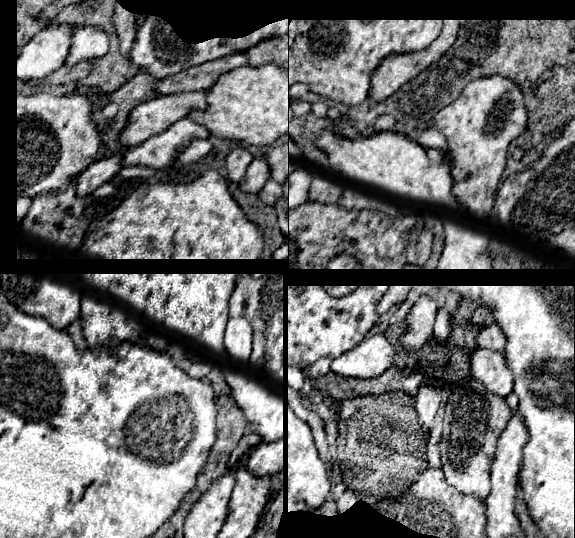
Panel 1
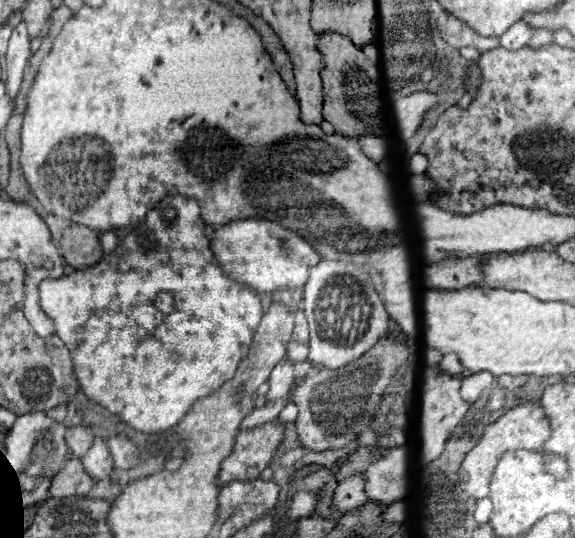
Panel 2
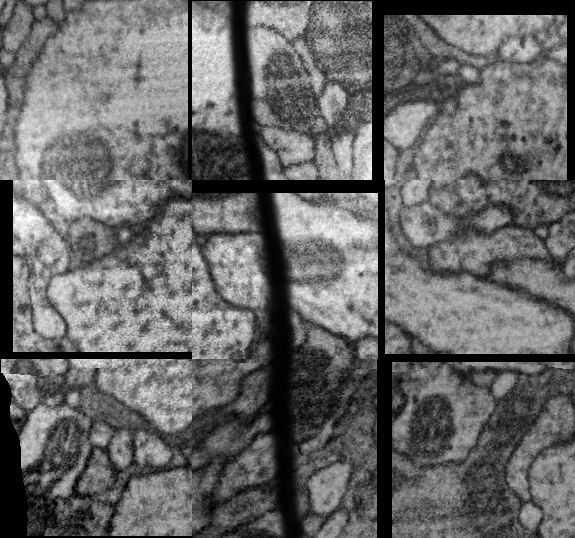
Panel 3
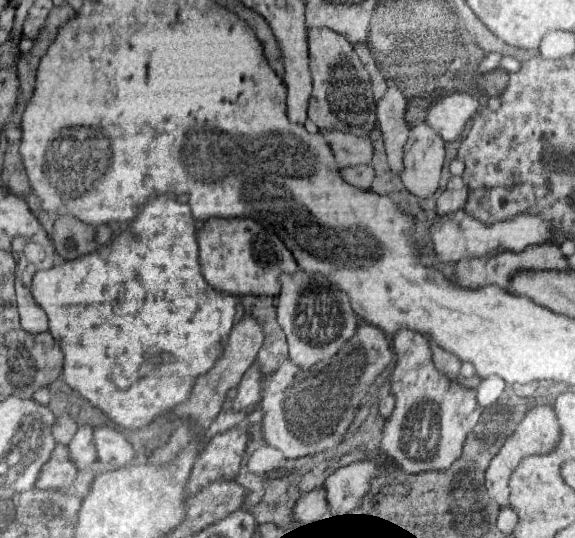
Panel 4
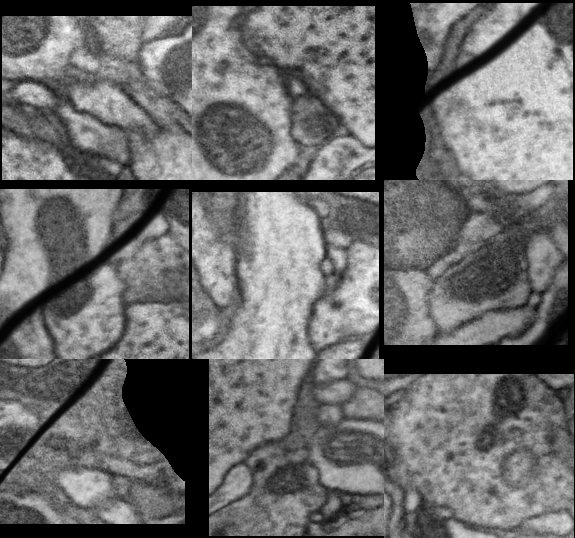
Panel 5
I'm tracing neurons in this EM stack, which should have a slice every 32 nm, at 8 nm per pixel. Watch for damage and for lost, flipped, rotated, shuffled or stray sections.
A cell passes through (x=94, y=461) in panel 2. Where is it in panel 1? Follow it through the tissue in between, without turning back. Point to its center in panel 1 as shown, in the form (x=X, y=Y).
(x=257, y=173)

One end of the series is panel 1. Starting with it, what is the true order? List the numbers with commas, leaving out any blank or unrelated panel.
1, 5, 3, 4, 2

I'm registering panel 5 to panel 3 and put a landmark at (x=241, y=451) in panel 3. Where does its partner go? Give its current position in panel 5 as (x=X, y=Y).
(x=95, y=116)

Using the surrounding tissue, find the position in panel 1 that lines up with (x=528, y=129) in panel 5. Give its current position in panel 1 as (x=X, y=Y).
(x=94, y=504)

